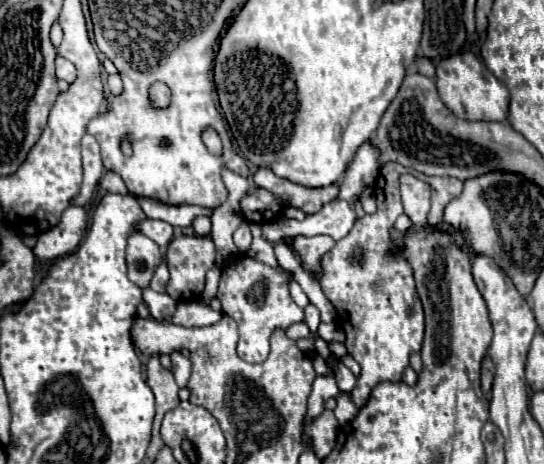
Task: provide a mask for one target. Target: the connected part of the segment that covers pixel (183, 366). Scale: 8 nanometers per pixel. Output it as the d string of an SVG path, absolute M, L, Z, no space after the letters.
M172 352L172 374L174 374L180 388L184 388L188 384L190 372L192 372L190 360L186 356L182 356L180 352Z

